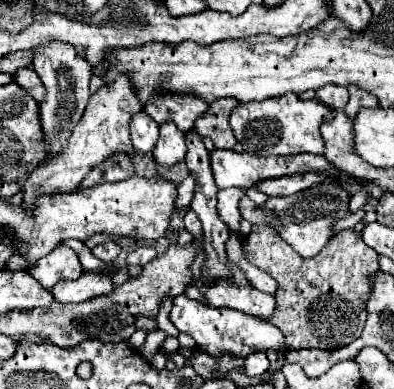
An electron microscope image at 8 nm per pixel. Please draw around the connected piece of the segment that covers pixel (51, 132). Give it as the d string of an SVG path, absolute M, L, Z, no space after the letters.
M51 42L35 48L33 68L37 76L41 78L43 86L47 88L47 94L43 102L39 104L39 120L43 126L43 142L47 142L47 158L39 162L35 168L45 166L49 158L53 158L63 146L67 146L67 138L71 136L71 130L77 126L79 118L83 116L83 110L89 102L89 78L91 78L91 66L87 60L77 56L75 48L71 44L63 42Z

